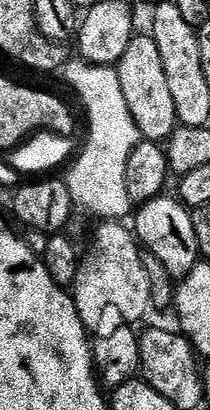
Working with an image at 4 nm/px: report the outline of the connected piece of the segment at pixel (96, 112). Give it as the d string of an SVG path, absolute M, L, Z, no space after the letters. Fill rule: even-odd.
M84 60L70 61L64 67L63 75L69 86L81 97L85 110L89 113L89 139L85 147L80 147L69 175L64 182L70 189L74 207L94 214L97 220L125 220L134 209L135 203L127 196L127 162L131 160L133 149L142 141L135 120L123 100L123 88L119 88L119 76L112 66L90 66Z

